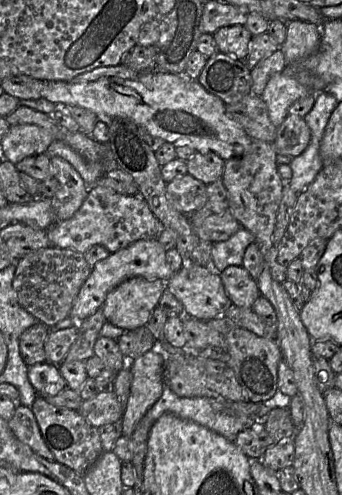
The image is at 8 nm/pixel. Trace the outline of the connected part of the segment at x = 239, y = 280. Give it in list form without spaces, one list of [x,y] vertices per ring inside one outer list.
[[[229,266],[220,274],[225,291],[233,305],[252,308],[261,297],[257,281],[242,266]]]

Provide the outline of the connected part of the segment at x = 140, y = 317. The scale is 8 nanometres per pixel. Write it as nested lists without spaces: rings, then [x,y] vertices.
[[[160,279],[124,281],[107,295],[101,307],[106,321],[125,331],[145,327],[166,289],[167,282]]]

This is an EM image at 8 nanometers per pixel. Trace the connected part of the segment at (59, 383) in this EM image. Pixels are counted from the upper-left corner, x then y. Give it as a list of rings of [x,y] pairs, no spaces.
[[[49,362],[36,364],[28,368],[27,375],[38,396],[43,398],[55,396],[67,388],[59,365]]]

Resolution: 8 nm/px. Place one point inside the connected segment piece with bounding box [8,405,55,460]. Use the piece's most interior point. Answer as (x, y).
(23, 424)

